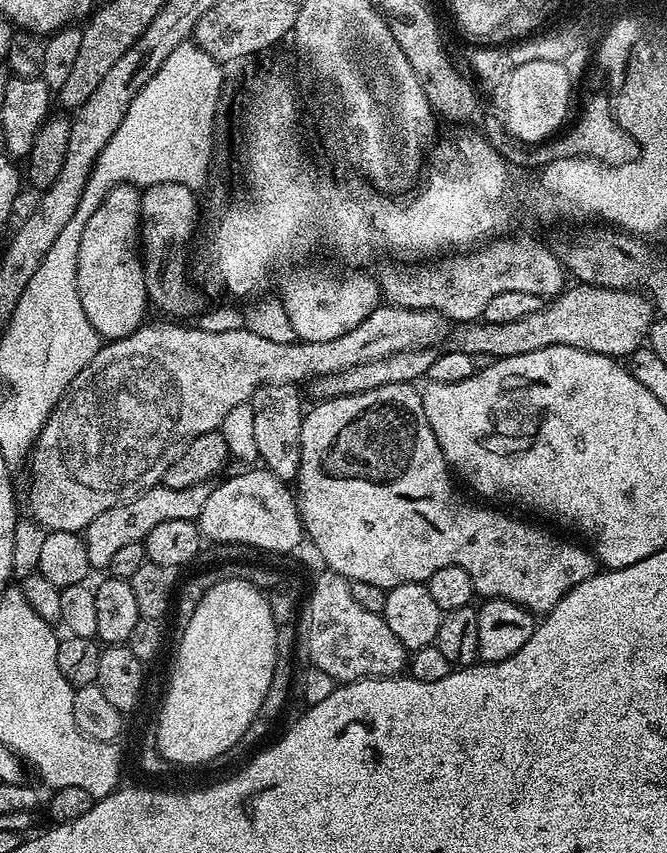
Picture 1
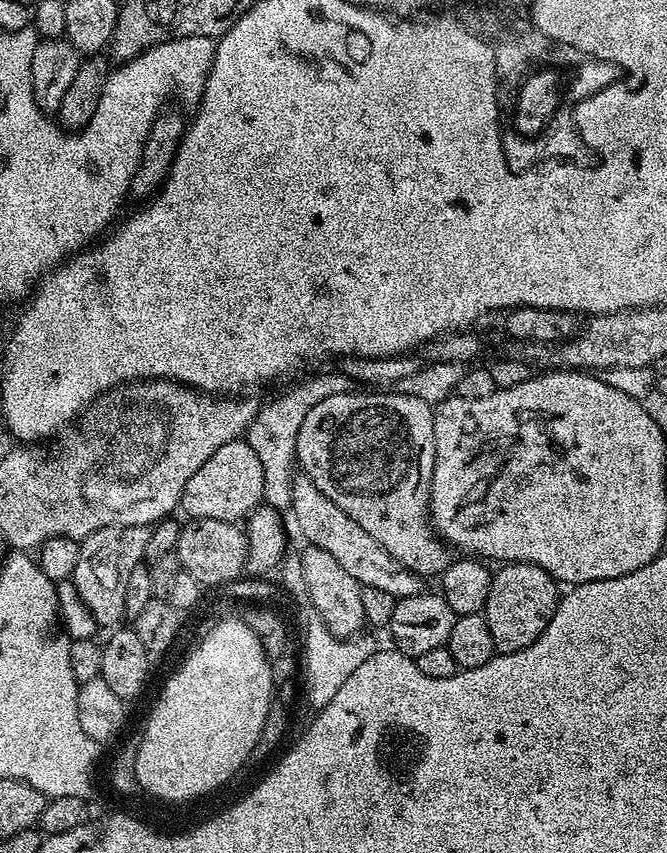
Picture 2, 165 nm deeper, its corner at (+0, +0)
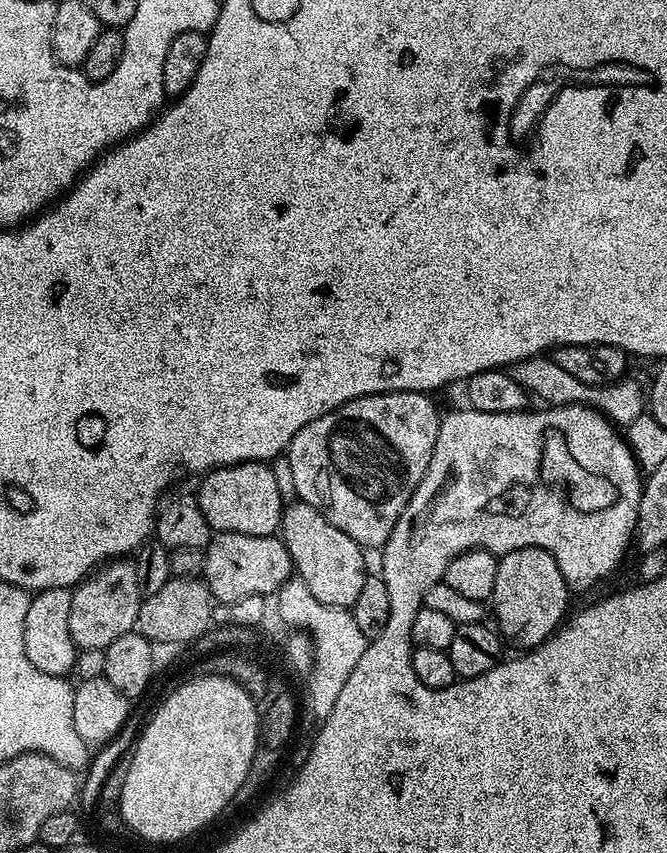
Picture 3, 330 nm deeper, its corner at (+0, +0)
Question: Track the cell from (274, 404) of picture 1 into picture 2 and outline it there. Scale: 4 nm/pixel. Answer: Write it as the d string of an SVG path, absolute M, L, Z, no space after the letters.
M300 474L292 481L292 506L290 516L296 519L296 528L308 539L307 543L318 550L326 550L342 565L342 570L350 573L361 588L374 586L378 590L386 590L386 594L395 596L413 596L422 591L422 578L418 573L406 570L371 534L366 534L346 510L342 510L314 482L310 477Z

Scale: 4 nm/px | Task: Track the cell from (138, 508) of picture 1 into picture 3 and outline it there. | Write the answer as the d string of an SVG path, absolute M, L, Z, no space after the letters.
M117 558L95 569L87 578L71 589L70 638L80 650L108 648L114 638L133 631L138 622L142 593L135 563L128 558Z

